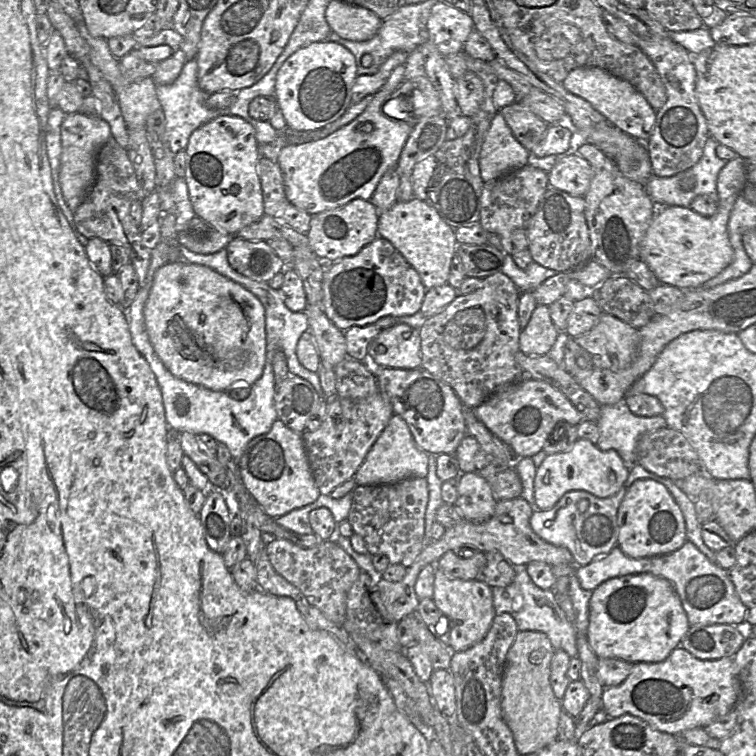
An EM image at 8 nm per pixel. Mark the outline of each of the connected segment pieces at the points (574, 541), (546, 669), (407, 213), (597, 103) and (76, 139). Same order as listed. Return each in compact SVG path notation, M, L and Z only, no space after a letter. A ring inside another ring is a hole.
M625 485L607 498L598 498L585 491L570 491L552 508L534 510L530 518L530 527L541 539L567 548L575 566L585 566L617 546L617 513L625 492ZM580 500L588 501L588 508L583 513L579 512L577 507Z
M518 630L506 655L501 711L520 755L534 753L558 739L561 702L555 697L550 684L550 664L554 650L544 633Z
M415 197L407 202L397 201L389 210L379 214L377 234L388 240L418 272L426 289L448 283L451 262L458 247L455 229L427 202Z
M580 67L568 74L563 81L563 86L573 95L590 103L594 109L621 131L643 143L649 140L656 120L656 111L628 81L598 67Z
M80 112L65 114L61 124L59 182L64 200L73 212L86 199L93 186L99 147L111 137L109 124L100 116L87 116Z

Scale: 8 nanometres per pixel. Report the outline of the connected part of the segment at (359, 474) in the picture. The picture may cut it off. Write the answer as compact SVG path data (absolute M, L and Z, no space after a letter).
M393 414L353 478L356 485L393 484L408 478L426 478L427 471L428 453L416 444L405 420Z

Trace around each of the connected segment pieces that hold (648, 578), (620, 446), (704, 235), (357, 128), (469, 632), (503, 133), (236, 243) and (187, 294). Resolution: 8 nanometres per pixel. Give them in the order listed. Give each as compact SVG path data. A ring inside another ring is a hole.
M650 573L611 578L592 591L587 641L598 658L657 663L680 646L689 623L672 584Z
M624 400L614 405L602 405L600 409L600 416L596 421L600 437L596 445L602 451L610 449L617 451L628 466L636 464L636 445L641 435L667 427L663 416L637 416L630 411Z
M737 157L728 161L718 175L717 211L714 215L704 217L690 207L657 206L656 214L641 241L639 255L660 283L682 290L699 288L732 262L733 249L727 225L745 181L746 160Z
M399 65L393 69L392 73L390 74L389 78L385 82L385 84L373 95L373 99L368 104L366 109L353 121L348 123L347 125L341 127L334 133L330 134L329 136L313 140L304 143L288 143L280 148L277 156L277 163L281 168L283 179L284 179L284 190L287 199L297 208L307 212L310 215L314 215L317 213L321 213L323 211L331 210L343 206L350 202L353 199L361 198L363 200L371 200L371 197L380 182L382 176L386 173L387 170L393 167L397 167L400 153L412 131L412 128L415 124L411 124L410 122L404 120L398 120L391 117L388 117L383 112L383 105L390 99L390 94L392 94L404 81L404 73L405 73L405 66Z
M438 569L434 571L433 596L431 599L449 621L448 648L451 652L467 650L480 642L488 632L496 615L490 586L475 579L448 578Z
M500 111L493 118L479 158L480 175L489 182L528 164L529 151L514 137Z
M232 236L225 249L231 267L257 282L267 283L286 268L266 241L249 241Z
M183 260L166 263L154 274L144 306L145 327L156 355L175 377L213 391L236 385L253 385L266 362L265 309L242 285L216 271Z

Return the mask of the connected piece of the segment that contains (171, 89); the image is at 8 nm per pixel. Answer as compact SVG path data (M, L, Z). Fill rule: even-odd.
M196 59L187 60L177 79L167 85L156 85L157 98L165 117L165 136L173 154L186 149L191 134L210 120L227 114L227 110L208 108L206 101L210 96L198 83L198 64Z

